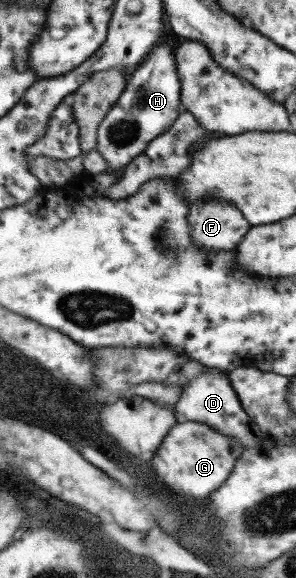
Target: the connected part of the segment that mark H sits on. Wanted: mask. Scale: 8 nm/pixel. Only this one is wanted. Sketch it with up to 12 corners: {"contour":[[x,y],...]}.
{"contour":[[166,35],[128,75],[94,149],[120,173],[184,111]]}

